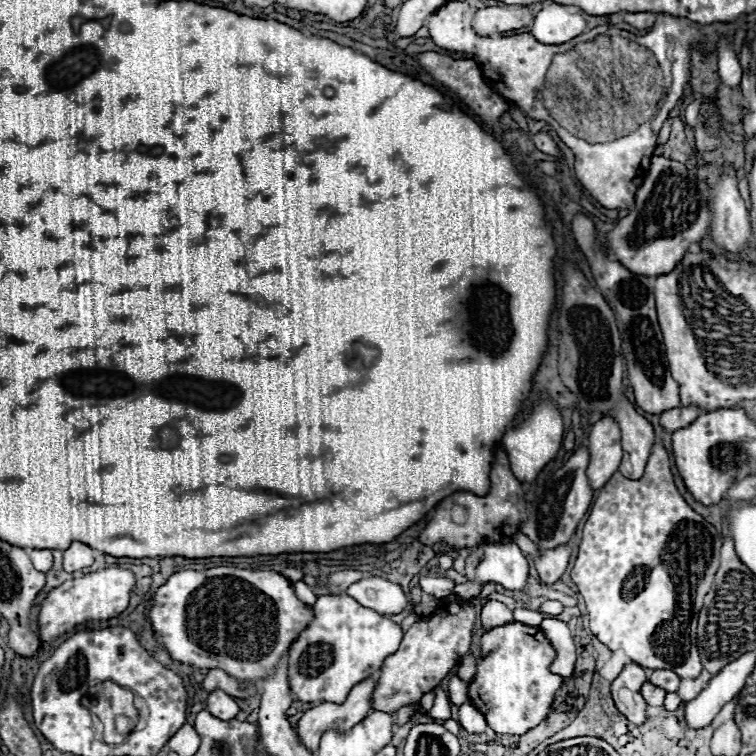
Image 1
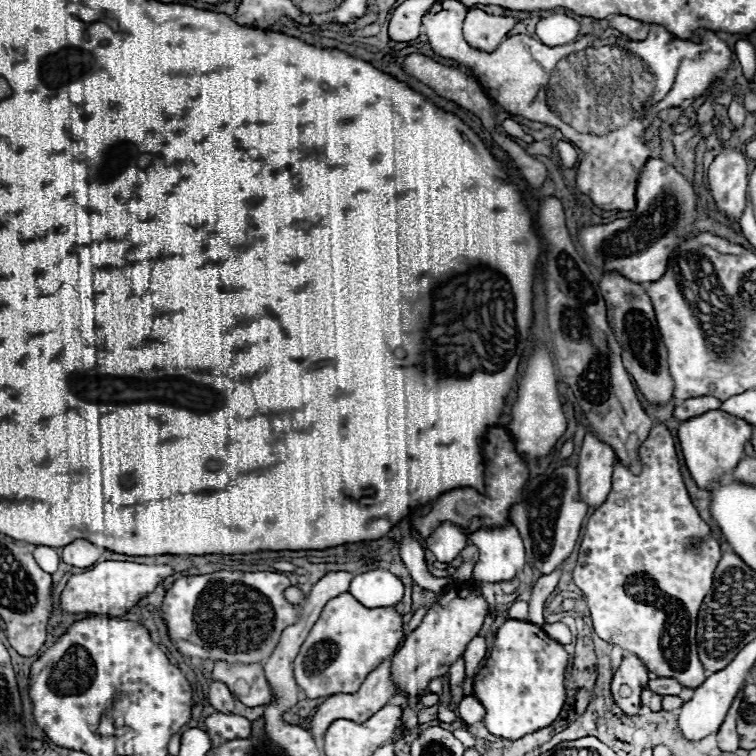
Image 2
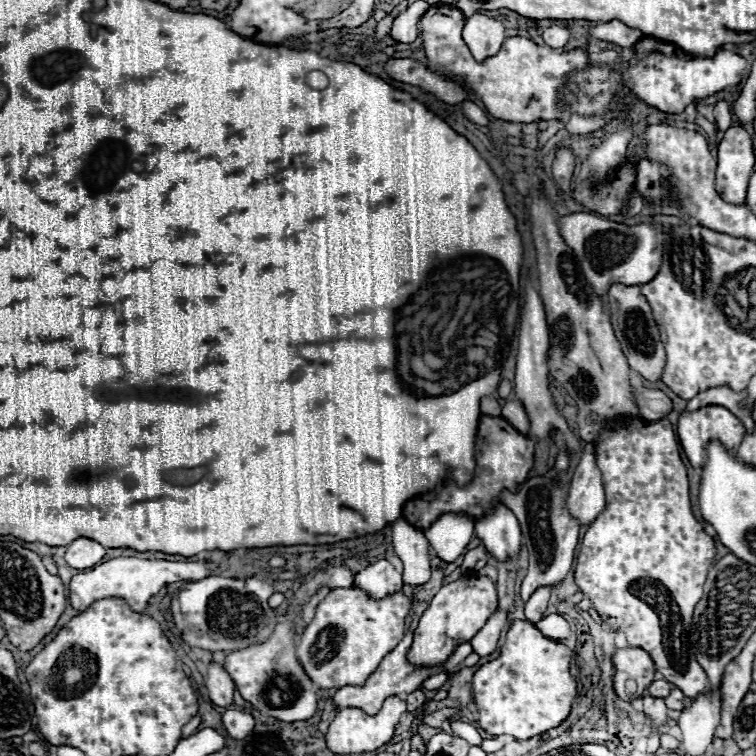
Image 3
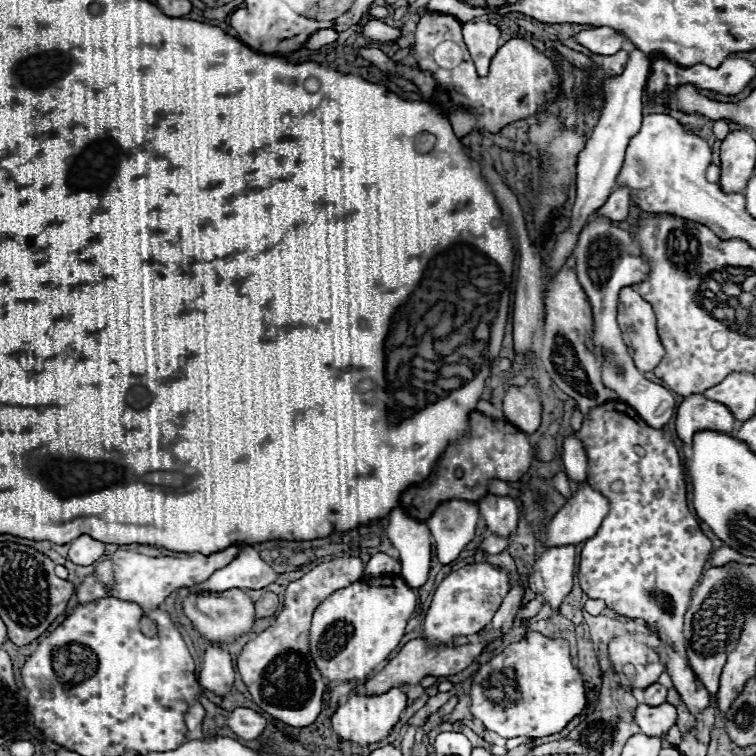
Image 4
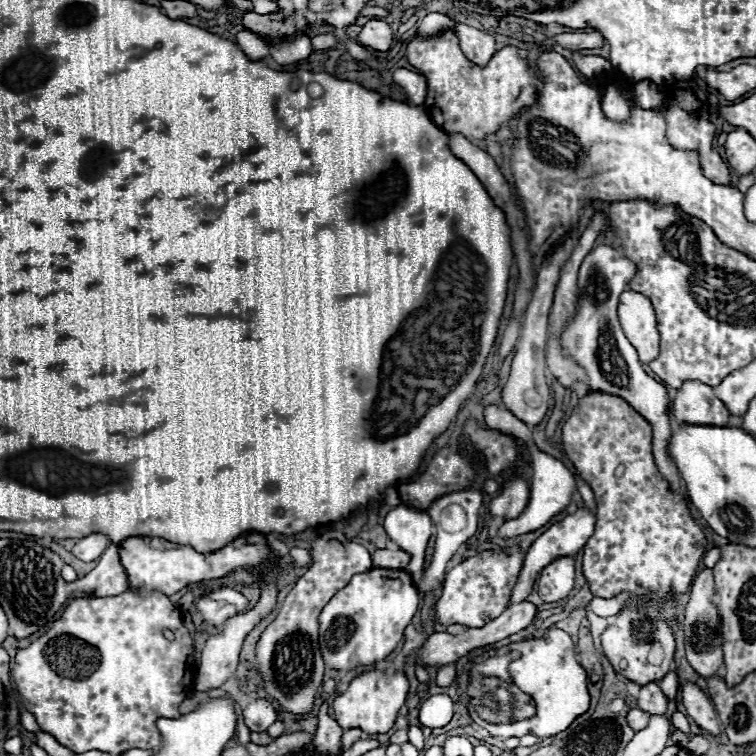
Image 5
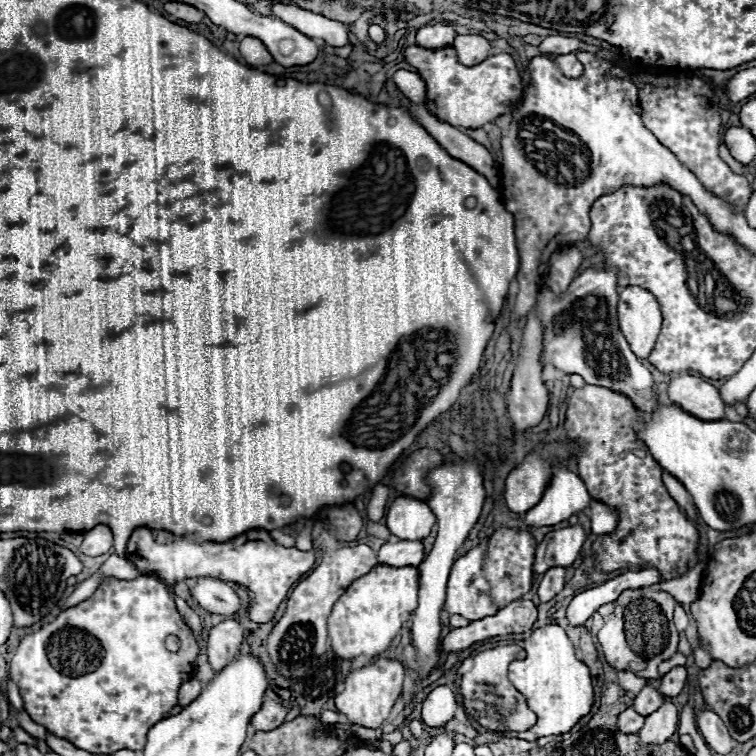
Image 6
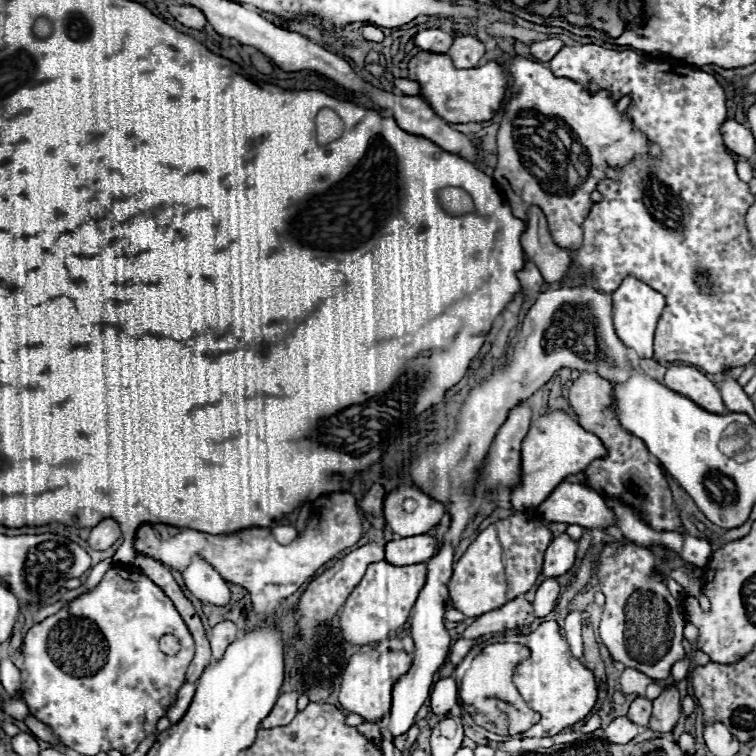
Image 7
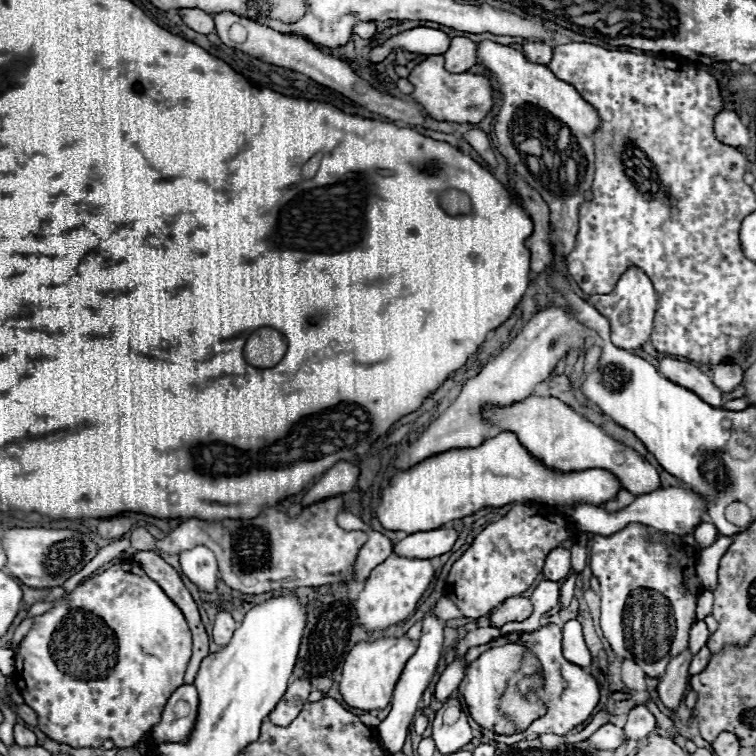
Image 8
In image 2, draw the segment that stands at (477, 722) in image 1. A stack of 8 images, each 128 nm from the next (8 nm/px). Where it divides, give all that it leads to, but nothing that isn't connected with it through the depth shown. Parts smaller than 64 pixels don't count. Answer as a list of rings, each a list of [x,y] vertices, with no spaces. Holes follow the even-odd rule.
[[[464,696],[462,702],[458,704],[458,714],[466,724],[480,722],[484,718],[484,706],[474,698],[474,696]]]

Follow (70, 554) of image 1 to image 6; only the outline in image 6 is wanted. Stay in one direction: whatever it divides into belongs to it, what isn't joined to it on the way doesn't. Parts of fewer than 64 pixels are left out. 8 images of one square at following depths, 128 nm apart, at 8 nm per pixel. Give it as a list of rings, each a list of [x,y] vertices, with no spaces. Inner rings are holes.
[[[98,524],[96,528],[88,530],[84,534],[84,542],[80,546],[80,550],[88,556],[100,556],[104,552],[108,552],[114,544],[114,538],[112,538],[112,530],[104,524]]]

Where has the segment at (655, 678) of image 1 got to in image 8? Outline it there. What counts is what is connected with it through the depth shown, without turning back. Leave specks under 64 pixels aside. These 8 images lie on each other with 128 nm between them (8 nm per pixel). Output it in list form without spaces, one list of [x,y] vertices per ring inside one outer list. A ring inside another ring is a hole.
[[[636,706],[628,714],[628,722],[624,726],[624,734],[628,740],[642,740],[650,732],[654,732],[656,720],[654,714],[646,706]]]

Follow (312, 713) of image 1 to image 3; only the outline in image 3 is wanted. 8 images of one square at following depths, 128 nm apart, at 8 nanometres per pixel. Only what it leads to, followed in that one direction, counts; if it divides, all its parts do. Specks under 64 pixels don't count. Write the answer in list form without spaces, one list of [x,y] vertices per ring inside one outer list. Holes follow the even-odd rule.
[[[406,633],[404,640],[380,662],[378,670],[366,680],[364,686],[344,686],[340,688],[336,694],[334,694],[334,704],[338,708],[360,708],[360,710],[366,710],[368,714],[376,714],[382,706],[382,702],[388,698],[388,696],[398,696],[398,694],[410,694],[414,690],[418,690],[422,686],[422,682],[434,674],[440,674],[440,672],[446,672],[450,676],[450,672],[444,668],[444,664],[438,664],[438,666],[416,666],[412,662],[408,662],[408,650],[412,646],[413,634]]]

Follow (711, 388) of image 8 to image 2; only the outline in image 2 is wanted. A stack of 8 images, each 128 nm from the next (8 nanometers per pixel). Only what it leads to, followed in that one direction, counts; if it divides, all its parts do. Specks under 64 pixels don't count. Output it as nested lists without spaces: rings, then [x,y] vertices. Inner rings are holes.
[[[710,410],[690,420],[684,420],[678,428],[678,440],[694,482],[700,488],[712,490],[722,476],[732,474],[734,466],[738,464],[738,458],[742,458],[744,454],[744,444],[750,442],[750,436],[752,426],[746,420],[736,418],[724,410]]]

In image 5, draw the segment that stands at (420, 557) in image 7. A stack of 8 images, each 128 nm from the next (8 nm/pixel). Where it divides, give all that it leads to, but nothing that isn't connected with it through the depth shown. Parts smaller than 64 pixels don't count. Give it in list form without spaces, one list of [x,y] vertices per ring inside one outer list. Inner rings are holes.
[[[376,550],[372,554],[374,568],[406,568],[410,562],[410,554],[404,550]]]

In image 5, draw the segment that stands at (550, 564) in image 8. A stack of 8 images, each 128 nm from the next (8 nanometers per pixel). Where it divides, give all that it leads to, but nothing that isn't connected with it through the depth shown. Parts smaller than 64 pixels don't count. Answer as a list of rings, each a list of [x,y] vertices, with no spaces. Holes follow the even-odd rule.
[[[580,508],[576,514],[566,516],[562,522],[550,526],[550,528],[530,546],[530,550],[526,552],[524,566],[522,566],[518,584],[516,584],[514,590],[512,590],[512,600],[510,600],[510,604],[526,600],[526,596],[532,592],[532,586],[534,586],[534,582],[536,582],[536,578],[538,578],[538,574],[542,572],[544,566],[548,566],[550,562],[554,562],[556,558],[562,558],[562,556],[576,556],[578,550],[582,550],[584,544],[588,542],[588,538],[594,534],[594,524],[596,524],[596,520],[594,520],[592,512],[586,510],[586,508]]]

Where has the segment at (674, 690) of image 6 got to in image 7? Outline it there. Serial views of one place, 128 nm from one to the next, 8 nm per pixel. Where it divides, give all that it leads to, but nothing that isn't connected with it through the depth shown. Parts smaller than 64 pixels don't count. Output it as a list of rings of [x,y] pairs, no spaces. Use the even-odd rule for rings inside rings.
[[[686,654],[684,660],[680,660],[680,662],[676,662],[676,664],[672,666],[672,680],[674,680],[674,682],[680,682],[682,678],[686,678],[688,666],[690,666],[690,654]]]

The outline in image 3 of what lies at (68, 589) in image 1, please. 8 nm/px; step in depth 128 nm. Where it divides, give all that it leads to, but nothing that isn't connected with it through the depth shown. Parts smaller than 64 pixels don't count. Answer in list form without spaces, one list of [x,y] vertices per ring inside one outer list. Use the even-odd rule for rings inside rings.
[[[220,550],[212,552],[212,558],[202,560],[202,562],[168,562],[168,560],[142,560],[142,558],[132,558],[132,556],[118,556],[108,562],[96,564],[88,572],[76,574],[70,582],[70,604],[74,610],[82,612],[94,600],[116,596],[116,598],[124,598],[132,610],[144,612],[148,606],[148,600],[154,594],[158,594],[166,584],[180,582],[180,580],[198,582],[202,578],[208,578],[214,572],[218,572],[222,560],[224,560],[224,552],[220,552]]]

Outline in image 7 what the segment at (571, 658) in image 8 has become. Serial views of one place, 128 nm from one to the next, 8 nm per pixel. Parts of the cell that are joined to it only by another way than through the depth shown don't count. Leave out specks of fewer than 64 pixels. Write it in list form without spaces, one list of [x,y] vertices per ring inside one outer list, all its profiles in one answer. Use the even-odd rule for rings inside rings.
[[[578,610],[570,612],[566,616],[566,622],[564,622],[564,638],[568,640],[568,646],[570,646],[570,652],[572,656],[576,658],[582,658],[584,650],[582,650],[582,634],[580,634],[580,626],[582,626],[582,614]]]

